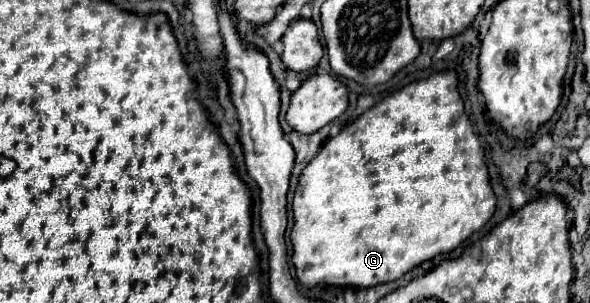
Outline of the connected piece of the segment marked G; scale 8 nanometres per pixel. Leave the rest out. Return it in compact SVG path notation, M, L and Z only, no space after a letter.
M440 71L440 73L434 73L426 79L414 81L410 85L390 93L380 103L376 103L374 107L364 111L356 121L346 125L338 135L330 137L324 143L324 147L320 147L318 155L304 167L298 187L296 187L296 193L294 193L292 207L294 207L294 219L296 219L296 225L292 231L292 243L294 243L292 261L296 267L298 281L302 281L302 285L306 285L306 287L314 287L320 283L336 285L336 287L374 287L378 283L388 283L388 281L402 277L406 271L414 269L416 265L420 265L436 255L448 253L454 247L458 247L462 241L466 241L474 231L478 231L492 217L492 213L496 209L496 195L490 185L484 147L482 147L478 135L474 133L474 127L464 111L464 101L458 91L456 73Z

